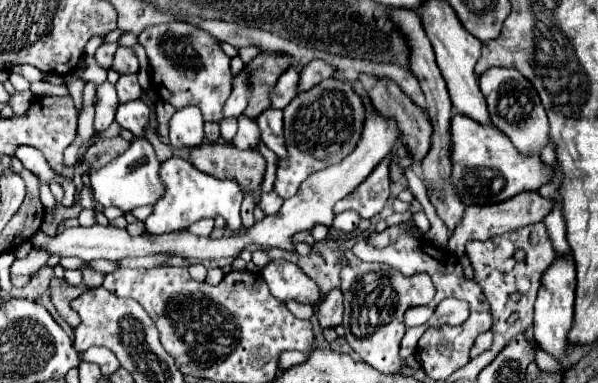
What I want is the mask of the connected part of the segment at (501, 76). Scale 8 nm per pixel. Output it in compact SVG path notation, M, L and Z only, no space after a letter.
M490 67L482 77L480 77L480 91L488 103L488 113L492 123L504 131L514 147L524 153L540 153L544 145L550 141L548 137L548 117L544 113L544 107L540 103L540 97L532 83L524 79L516 69L508 67Z

